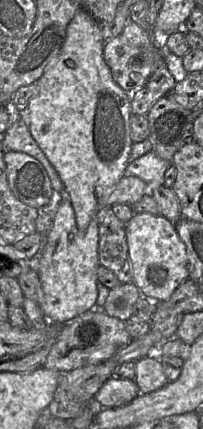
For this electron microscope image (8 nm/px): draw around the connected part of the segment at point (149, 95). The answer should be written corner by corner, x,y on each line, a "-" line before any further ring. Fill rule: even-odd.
166,64
160,65
145,84
131,93
132,114
146,115
161,97
172,91
176,83

